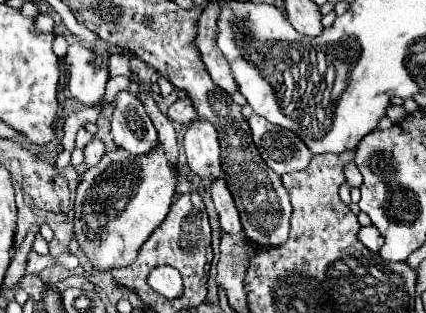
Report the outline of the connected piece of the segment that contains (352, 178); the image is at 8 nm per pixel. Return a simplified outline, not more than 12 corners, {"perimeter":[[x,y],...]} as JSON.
{"perimeter":[[355,163],[345,165],[345,181],[359,187],[363,177]]}

